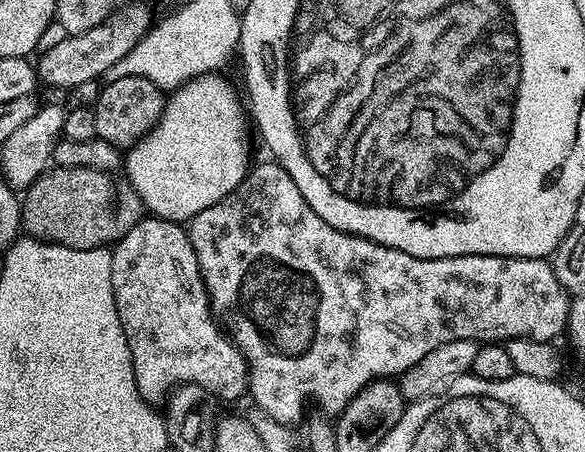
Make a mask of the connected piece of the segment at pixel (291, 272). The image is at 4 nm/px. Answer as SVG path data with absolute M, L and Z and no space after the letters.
M266 159L262 165L254 164L249 172L241 180L240 185L234 185L230 193L226 193L223 199L219 199L219 203L215 203L211 207L201 209L199 215L195 215L193 220L188 222L187 232L189 235L189 242L197 256L197 267L201 271L201 282L205 285L205 290L209 296L209 308L215 314L216 320L219 322L222 330L227 334L230 341L236 345L238 351L245 356L245 362L249 364L249 388L247 390L248 396L253 396L253 401L257 404L256 408L260 412L271 415L271 419L275 419L284 425L296 426L297 420L306 416L305 404L308 401L317 401L316 407L322 414L336 415L342 413L347 407L347 403L351 403L351 399L355 395L359 395L359 391L363 391L363 387L370 385L372 381L379 381L382 379L397 379L402 373L407 372L411 367L415 367L415 363L419 363L419 359L423 359L423 355L427 355L431 351L435 351L435 347L443 347L443 343L451 343L455 339L467 339L468 341L475 341L478 343L508 343L514 341L516 337L530 337L533 341L547 341L552 342L553 337L557 337L566 332L569 323L569 295L565 292L565 288L559 283L559 279L555 275L552 264L548 260L540 257L492 257L491 255L467 255L466 257L444 257L443 259L419 259L415 255L407 255L407 251L395 251L386 245L380 245L374 241L368 241L365 237L357 237L353 233L344 233L335 227L331 227L319 217L315 215L315 211L311 209L307 203L307 199L303 197L303 191L299 191L299 187L295 185L295 179L291 179L291 175L287 173L285 168L278 165L272 159Z

